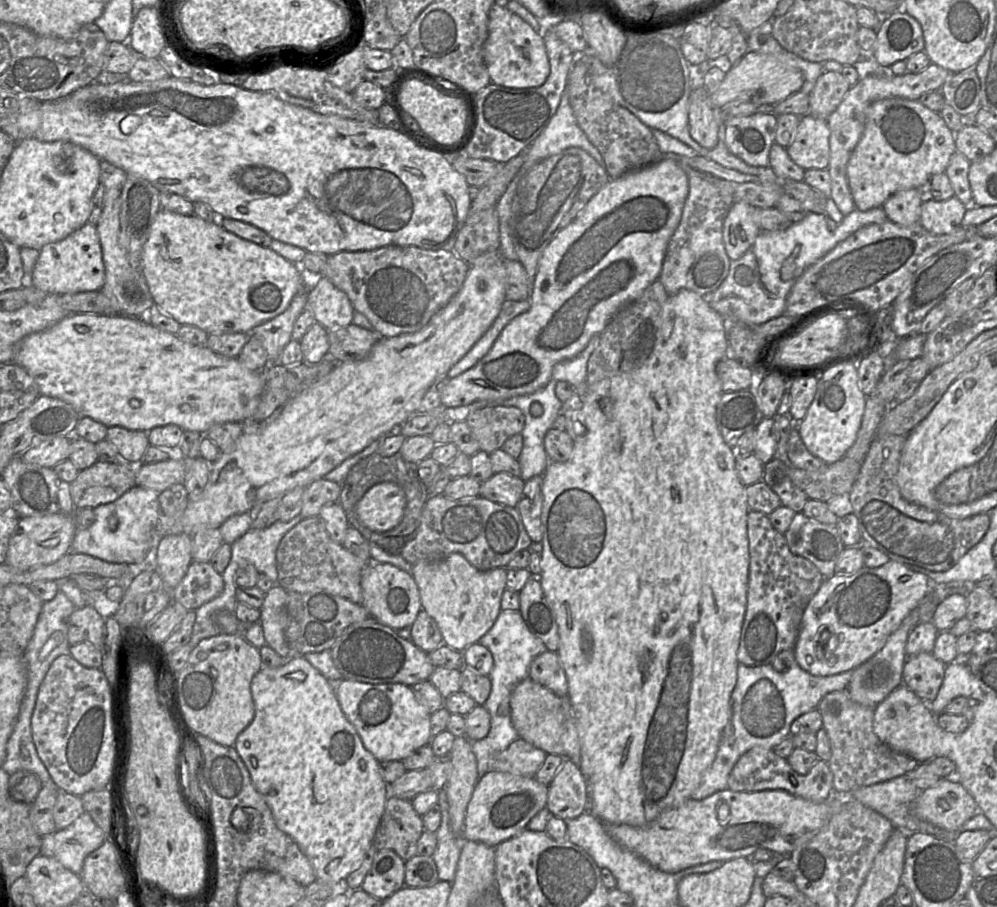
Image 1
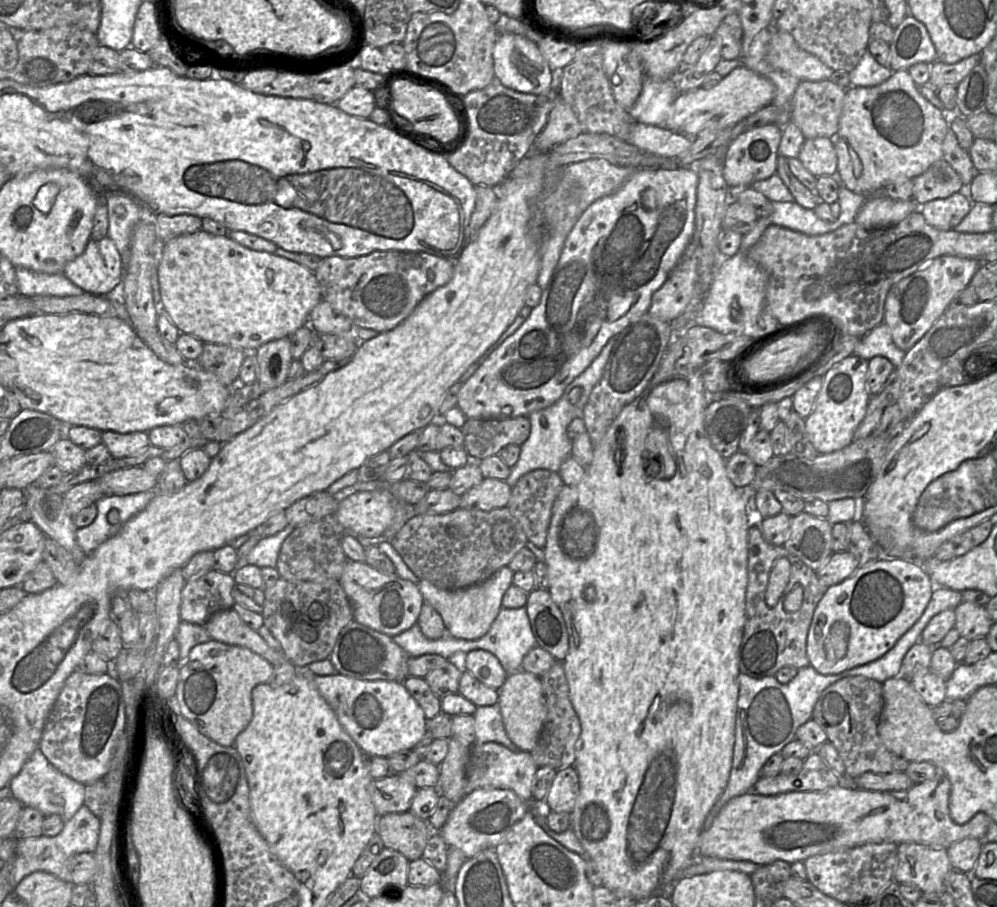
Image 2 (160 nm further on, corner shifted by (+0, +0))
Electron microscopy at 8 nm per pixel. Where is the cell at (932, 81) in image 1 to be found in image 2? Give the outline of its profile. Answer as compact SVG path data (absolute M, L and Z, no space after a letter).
M981 54L971 55L957 63L945 64L938 60L930 64L929 85L940 88L944 85L957 85L972 68L980 62Z

